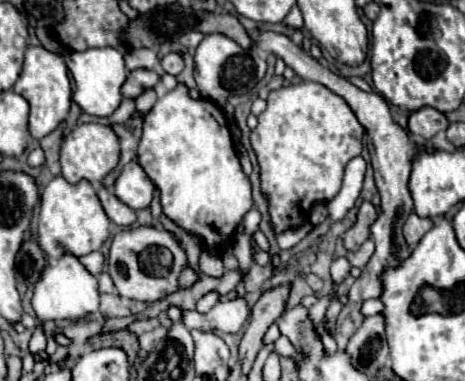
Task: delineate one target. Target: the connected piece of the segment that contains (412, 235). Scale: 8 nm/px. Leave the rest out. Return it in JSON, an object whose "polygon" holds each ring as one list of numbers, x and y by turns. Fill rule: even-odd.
{"polygon":[[413,212,413,214,407,218,407,222,403,224,403,236,405,236,407,244,409,244,411,248,415,248,417,242,419,242,419,238,423,238,423,234,425,234,427,230,431,230,431,226,433,226,433,220,431,220,431,218,419,218,419,216]]}

